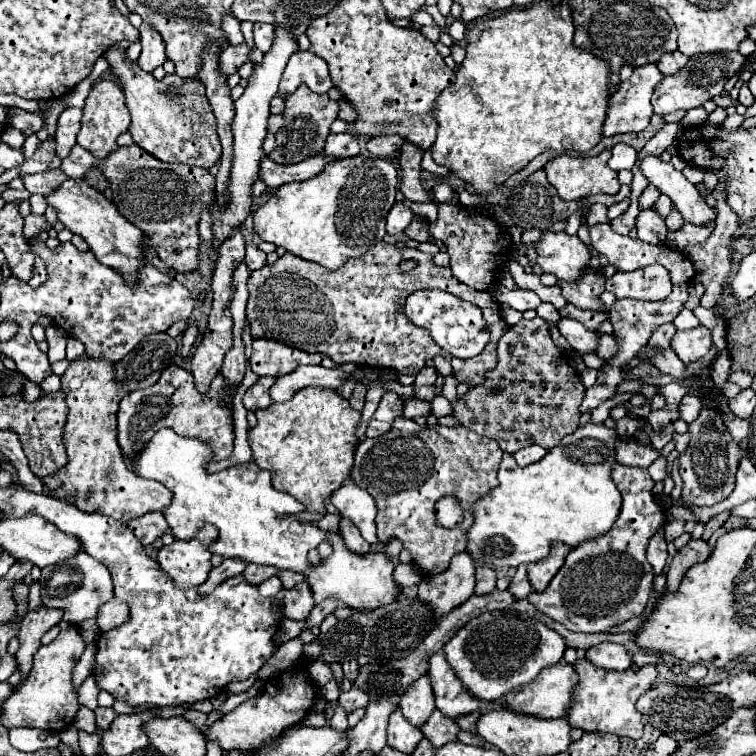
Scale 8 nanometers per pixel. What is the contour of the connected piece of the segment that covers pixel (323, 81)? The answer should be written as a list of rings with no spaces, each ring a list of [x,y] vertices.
[[[296,50],[282,74],[278,94],[290,94],[294,92],[300,84],[306,84],[312,92],[316,94],[326,94],[332,88],[330,74],[328,74],[328,64],[324,58],[316,56],[312,50]]]

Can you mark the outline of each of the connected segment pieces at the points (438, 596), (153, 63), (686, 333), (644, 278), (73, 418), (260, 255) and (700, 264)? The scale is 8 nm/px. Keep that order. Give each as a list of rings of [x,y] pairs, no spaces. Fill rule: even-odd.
[[[468,550],[458,552],[452,558],[448,572],[420,580],[418,596],[420,600],[434,604],[432,608],[436,608],[436,612],[446,614],[452,608],[464,604],[474,594],[474,586],[476,586],[474,572],[476,566],[470,552]]]
[[[142,24],[140,42],[142,42],[142,54],[138,58],[138,66],[146,72],[152,72],[154,68],[162,66],[162,62],[166,60],[166,54],[164,54],[164,42],[160,40],[160,34],[154,28],[148,28],[146,24]]]
[[[706,326],[676,332],[676,336],[672,338],[672,350],[686,364],[706,356],[710,346],[712,346],[712,330],[708,330]]]
[[[652,264],[648,268],[640,268],[640,270],[632,270],[632,272],[616,272],[612,278],[606,278],[606,290],[614,292],[616,300],[632,297],[642,301],[659,301],[670,294],[672,284],[670,284],[668,270],[660,264]]]
[[[88,358],[74,360],[62,376],[62,392],[68,404],[68,420],[64,426],[64,446],[68,464],[42,478],[46,492],[58,500],[78,506],[82,512],[98,512],[120,522],[128,522],[146,512],[162,512],[170,500],[172,492],[156,480],[136,476],[124,462],[118,432],[116,414],[118,402],[128,390],[114,382],[112,362]]]
[[[246,244],[246,258],[244,260],[246,260],[250,272],[260,270],[262,266],[266,266],[266,254],[260,248],[252,246],[252,244]]]
[[[722,180],[718,182],[718,186],[712,190],[712,198],[716,200],[716,228],[712,232],[712,236],[706,240],[706,242],[700,242],[700,244],[688,244],[684,248],[684,254],[694,262],[696,266],[696,280],[700,280],[704,284],[704,296],[700,300],[700,306],[704,308],[714,308],[714,304],[718,302],[722,290],[724,290],[724,284],[730,276],[730,242],[732,242],[732,236],[734,232],[738,230],[738,214],[730,208],[728,204],[728,196],[726,196],[726,188],[728,188],[728,182]]]

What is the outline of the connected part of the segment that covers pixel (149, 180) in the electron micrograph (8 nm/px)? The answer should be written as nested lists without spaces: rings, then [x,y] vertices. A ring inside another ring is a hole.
[[[136,144],[120,146],[104,160],[96,160],[84,148],[74,146],[72,152],[62,160],[62,170],[74,180],[84,180],[84,174],[92,168],[98,168],[106,176],[118,212],[144,232],[148,248],[154,250],[168,268],[176,272],[198,270],[198,220],[202,212],[210,210],[214,202],[212,198],[216,196],[216,178],[208,168],[180,162],[162,162],[148,152],[142,152],[142,148]]]

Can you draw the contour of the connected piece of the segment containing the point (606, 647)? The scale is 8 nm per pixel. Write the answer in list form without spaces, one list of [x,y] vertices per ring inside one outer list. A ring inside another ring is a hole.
[[[602,642],[598,646],[592,646],[586,650],[586,660],[592,662],[598,668],[606,670],[626,670],[632,666],[632,656],[628,650],[620,644]]]

